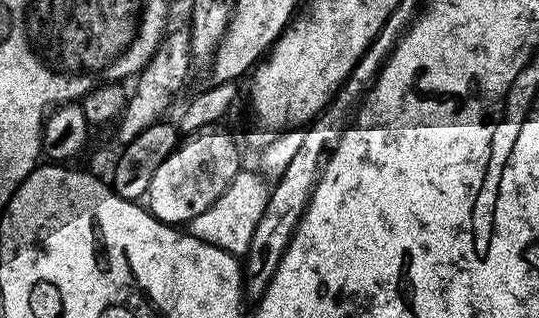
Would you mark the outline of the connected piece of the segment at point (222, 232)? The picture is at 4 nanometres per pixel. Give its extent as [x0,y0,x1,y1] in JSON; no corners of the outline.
[188,169,271,256]

